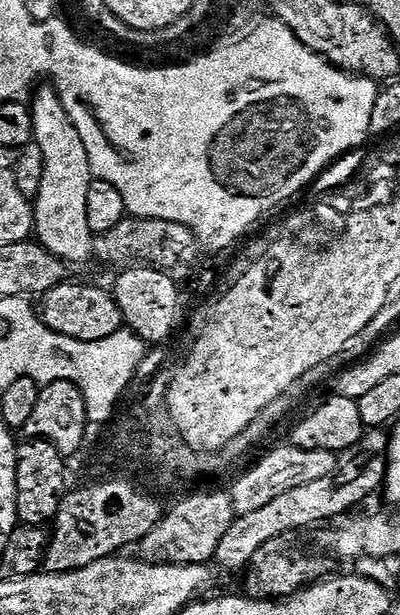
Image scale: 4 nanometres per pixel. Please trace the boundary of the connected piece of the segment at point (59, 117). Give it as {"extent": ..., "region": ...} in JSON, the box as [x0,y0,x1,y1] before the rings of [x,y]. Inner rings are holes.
{"extent":[29,84,93,266],"region":[[[40,84],[34,90],[29,108],[32,117],[33,144],[41,149],[43,160],[39,194],[33,199],[34,236],[54,257],[59,257],[72,266],[79,265],[82,261],[90,262],[93,257],[91,252],[93,234],[89,231],[89,219],[85,219],[85,195],[89,195],[93,174],[89,167],[89,155],[85,151],[85,143],[81,143],[81,135],[77,135],[73,119],[69,119],[59,94],[50,84]]]}

